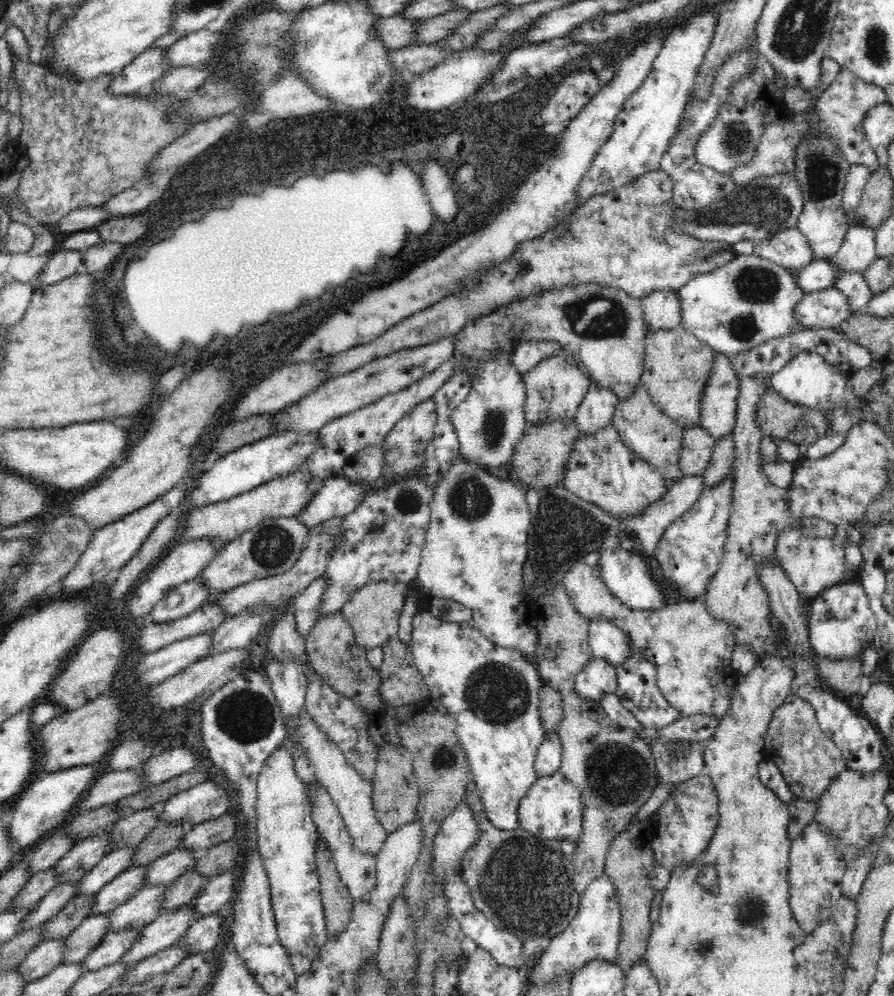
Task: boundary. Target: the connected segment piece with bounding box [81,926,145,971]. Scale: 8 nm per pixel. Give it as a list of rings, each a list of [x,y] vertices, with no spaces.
[[[144,927],[106,933],[100,944],[81,961],[83,970],[100,970],[102,967],[118,962],[132,948],[132,944],[136,942],[139,932],[144,930]]]

